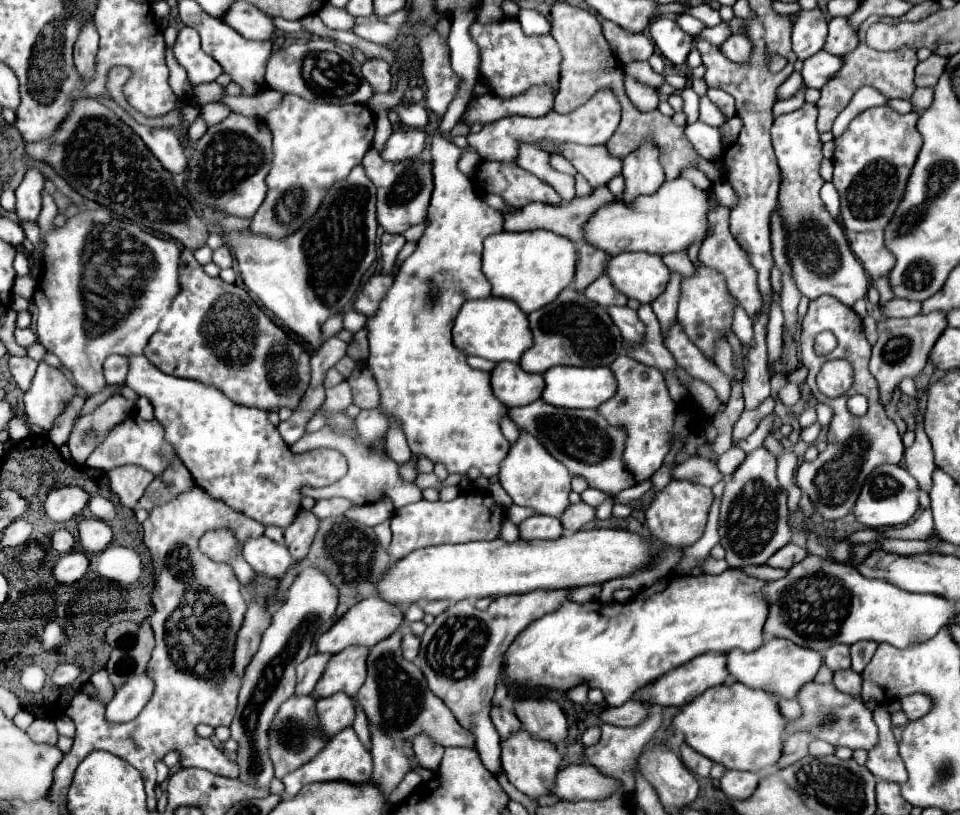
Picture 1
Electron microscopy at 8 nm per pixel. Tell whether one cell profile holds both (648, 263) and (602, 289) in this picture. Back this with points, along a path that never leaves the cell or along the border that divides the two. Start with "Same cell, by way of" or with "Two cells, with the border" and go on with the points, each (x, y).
Two cells, with the border (603, 275), (608, 276), (612, 286), (629, 299)

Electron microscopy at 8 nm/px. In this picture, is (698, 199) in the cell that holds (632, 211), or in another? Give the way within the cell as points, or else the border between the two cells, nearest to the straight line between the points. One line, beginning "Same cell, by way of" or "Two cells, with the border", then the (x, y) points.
Same cell, by way of (653, 227)

